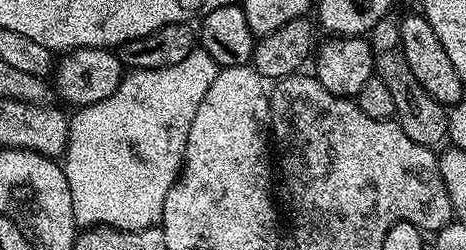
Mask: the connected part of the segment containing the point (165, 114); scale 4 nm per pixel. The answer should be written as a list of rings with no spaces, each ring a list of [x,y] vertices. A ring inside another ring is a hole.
[[[194,50],[174,66],[129,71],[121,80],[118,90],[102,102],[87,104],[73,111],[68,121],[68,145],[62,157],[66,182],[70,186],[70,198],[77,225],[107,226],[131,232],[159,225],[164,219],[166,194],[174,186],[184,166],[186,142],[190,134],[190,122],[198,114],[198,105],[206,98],[206,90],[214,83],[218,65],[210,54]]]

